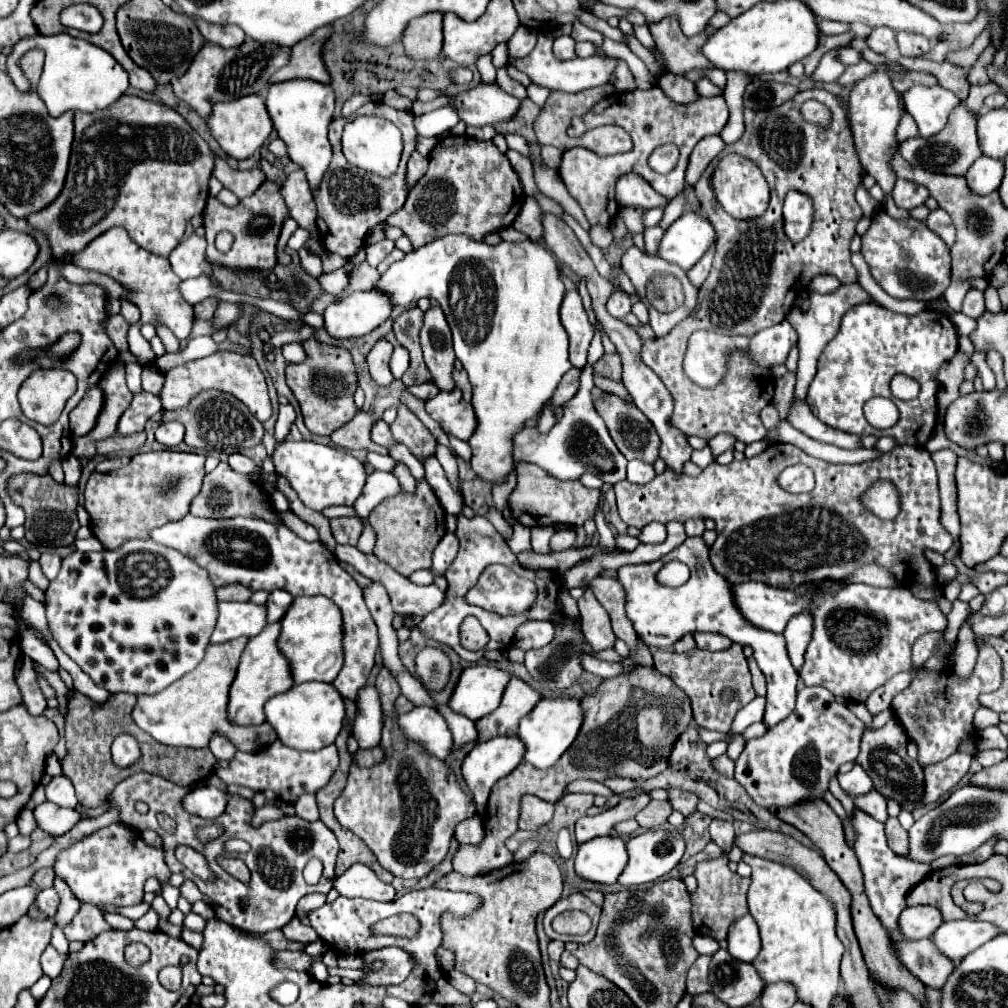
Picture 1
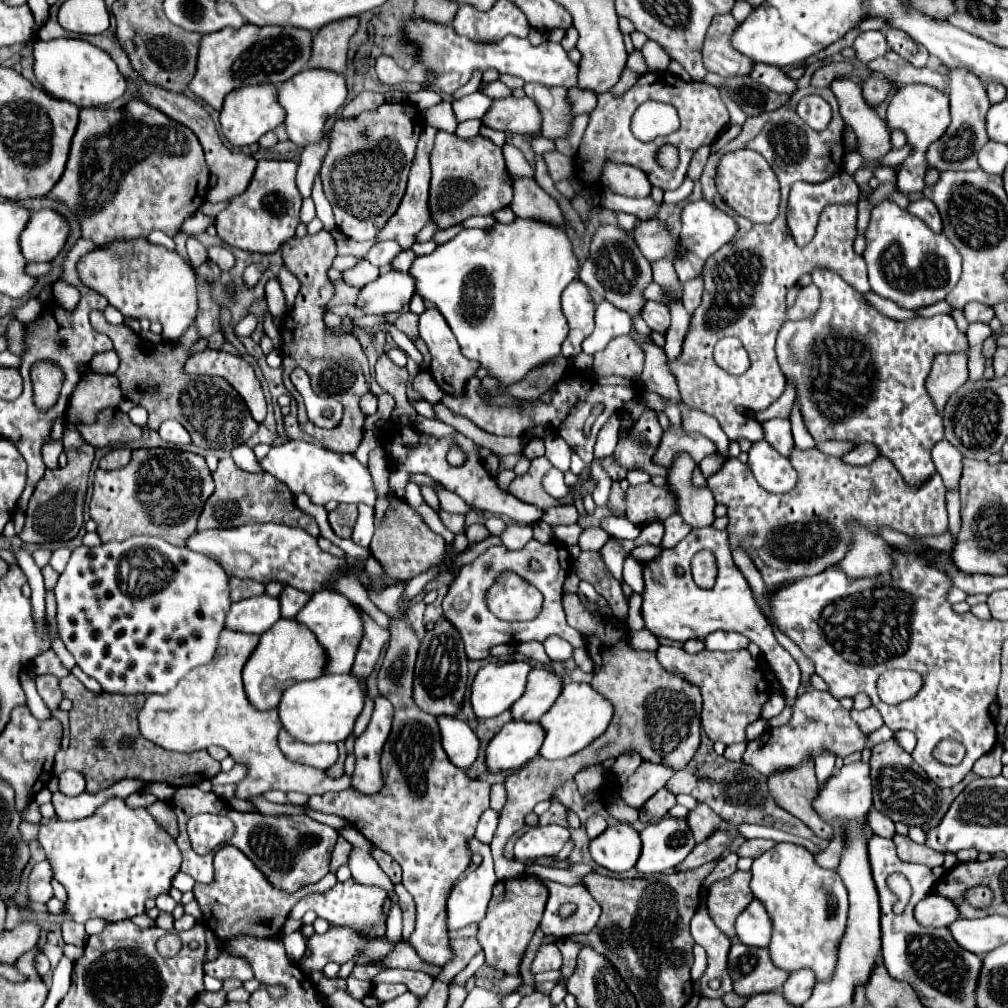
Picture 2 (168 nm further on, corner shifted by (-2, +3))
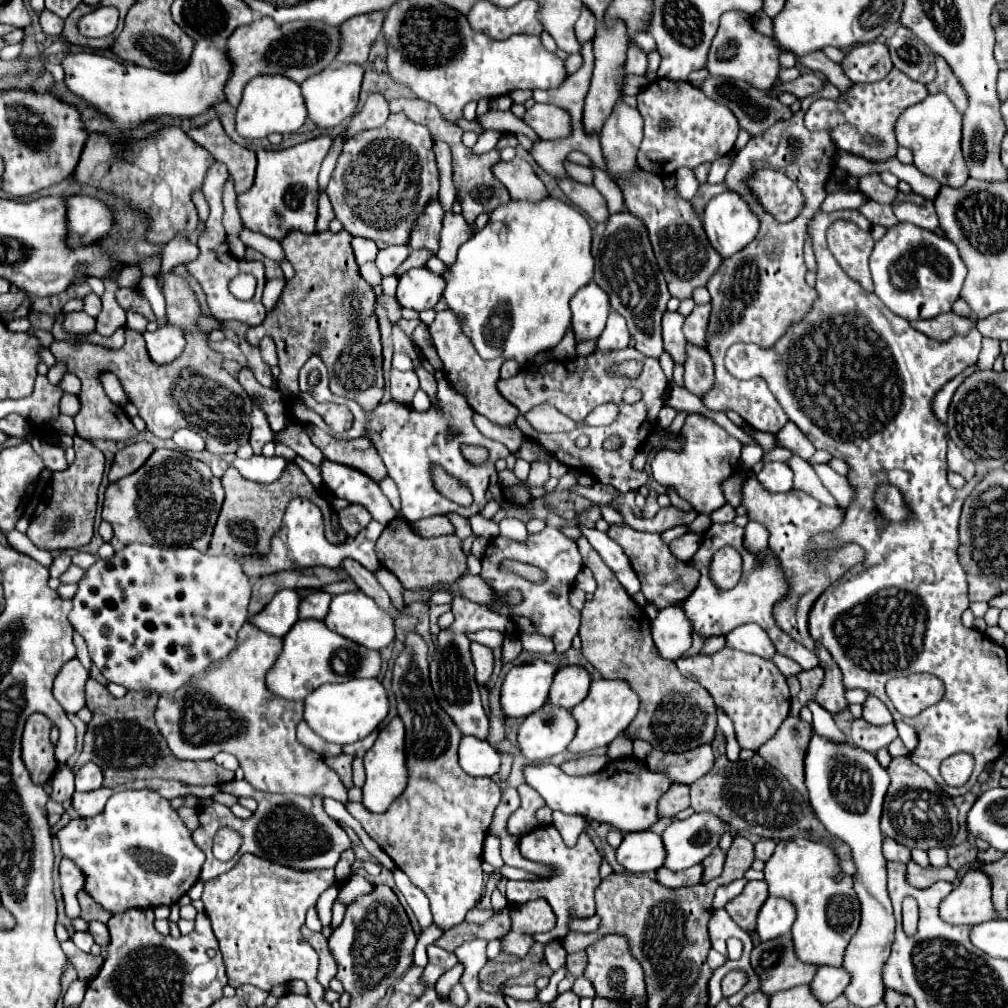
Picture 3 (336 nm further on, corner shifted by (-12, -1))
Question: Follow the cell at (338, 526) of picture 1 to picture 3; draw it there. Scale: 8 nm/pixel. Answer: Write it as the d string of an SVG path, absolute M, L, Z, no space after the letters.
M348 505L346 509L338 511L340 517L340 527L348 533L350 539L354 539L368 523L370 523L370 513L362 505Z

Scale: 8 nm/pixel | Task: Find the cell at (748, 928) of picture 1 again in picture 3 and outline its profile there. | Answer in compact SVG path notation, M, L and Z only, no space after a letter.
M768 897L758 913L756 933L760 935L760 941L770 941L790 933L794 921L796 921L796 907L792 905L792 901L782 897Z

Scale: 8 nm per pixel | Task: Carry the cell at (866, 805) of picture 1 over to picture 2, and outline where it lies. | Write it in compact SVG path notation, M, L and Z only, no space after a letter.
M870 809L868 817L866 817L866 827L882 837L892 837L894 835L894 823L890 821L890 817L886 817L886 813L878 813L878 809Z

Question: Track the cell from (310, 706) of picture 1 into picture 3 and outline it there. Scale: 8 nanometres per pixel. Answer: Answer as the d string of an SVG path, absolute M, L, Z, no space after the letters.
M354 679L348 683L328 683L310 693L306 699L304 721L326 741L336 745L356 743L368 737L388 715L390 703L384 685L378 679Z

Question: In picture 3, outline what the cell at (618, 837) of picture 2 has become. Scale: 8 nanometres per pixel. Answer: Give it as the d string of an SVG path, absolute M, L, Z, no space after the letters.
M652 831L628 833L618 847L618 863L630 873L656 871L664 865L662 837Z

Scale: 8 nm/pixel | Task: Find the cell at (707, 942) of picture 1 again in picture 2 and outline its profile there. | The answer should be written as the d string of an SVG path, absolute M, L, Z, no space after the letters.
M700 945L694 947L694 963L691 967L691 979L696 989L706 968L706 953Z

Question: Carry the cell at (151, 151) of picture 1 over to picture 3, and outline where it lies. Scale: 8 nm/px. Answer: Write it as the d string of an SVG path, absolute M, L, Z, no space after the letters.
M166 127L156 135L128 145L112 145L104 135L90 135L74 177L80 183L94 185L124 197L132 207L144 209L150 215L148 241L168 243L176 233L190 235L198 225L198 213L190 199L194 189L202 187L208 167L214 157L196 145L178 127Z

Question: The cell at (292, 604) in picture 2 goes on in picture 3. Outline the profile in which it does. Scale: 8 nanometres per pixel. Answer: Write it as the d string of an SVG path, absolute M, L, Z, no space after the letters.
M322 591L310 593L300 603L300 619L324 619L330 609L330 599L332 595Z

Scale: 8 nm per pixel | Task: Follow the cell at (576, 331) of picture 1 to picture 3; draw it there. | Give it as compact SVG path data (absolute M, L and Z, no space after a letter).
M590 281L570 299L570 311L576 339L600 337L610 313L608 295Z

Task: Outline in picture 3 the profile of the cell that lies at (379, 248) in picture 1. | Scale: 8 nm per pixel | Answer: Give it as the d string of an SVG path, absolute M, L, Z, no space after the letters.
M384 247L378 251L376 257L376 265L380 269L382 275L394 275L394 271L406 261L406 257L410 255L410 247Z

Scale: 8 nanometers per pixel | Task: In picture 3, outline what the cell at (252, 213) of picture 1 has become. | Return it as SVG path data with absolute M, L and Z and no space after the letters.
M320 135L282 151L258 149L258 169L254 185L246 193L238 195L238 211L244 227L280 241L284 235L272 235L272 213L280 213L282 231L300 229L302 233L314 233L318 215L318 171L330 145L332 137Z

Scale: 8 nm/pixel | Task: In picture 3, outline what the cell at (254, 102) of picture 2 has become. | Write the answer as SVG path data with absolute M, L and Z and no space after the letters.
M254 77L242 95L236 113L236 131L246 139L264 139L270 133L292 133L298 131L306 121L306 105L300 93L300 85L288 81L288 77Z

